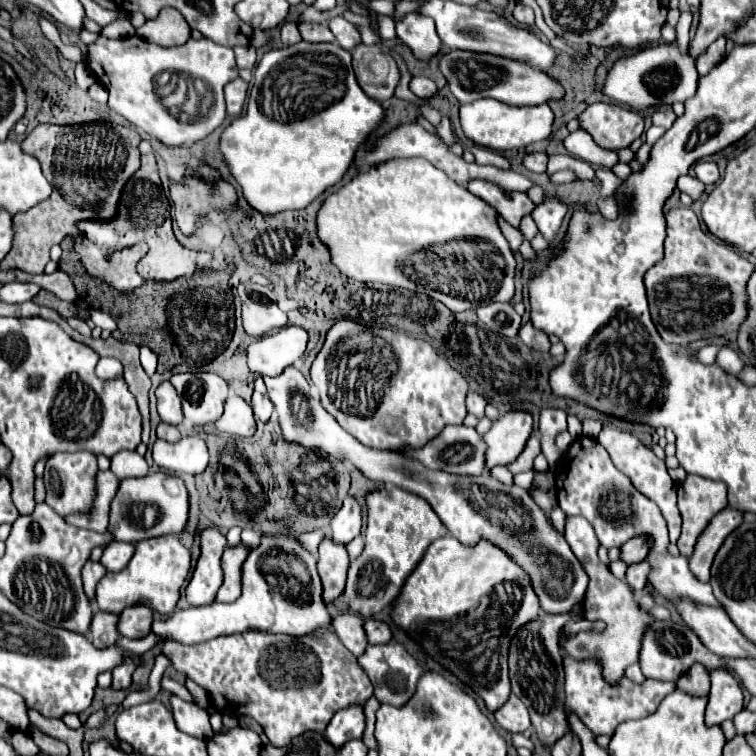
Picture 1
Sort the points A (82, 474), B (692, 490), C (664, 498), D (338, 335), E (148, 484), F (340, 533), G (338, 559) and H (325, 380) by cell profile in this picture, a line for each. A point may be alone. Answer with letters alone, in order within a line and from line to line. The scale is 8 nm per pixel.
A
B
C
D H
E
F
G

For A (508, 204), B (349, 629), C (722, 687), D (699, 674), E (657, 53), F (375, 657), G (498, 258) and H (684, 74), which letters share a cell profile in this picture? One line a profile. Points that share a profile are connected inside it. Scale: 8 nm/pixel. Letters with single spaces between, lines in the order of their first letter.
A
B
C
D
E H
F
G

